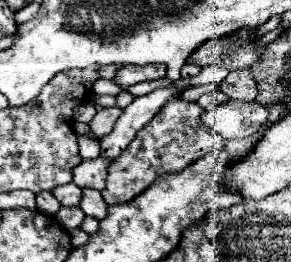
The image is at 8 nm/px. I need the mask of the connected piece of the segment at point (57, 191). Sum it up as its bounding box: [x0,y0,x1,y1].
[52,184,82,206]

